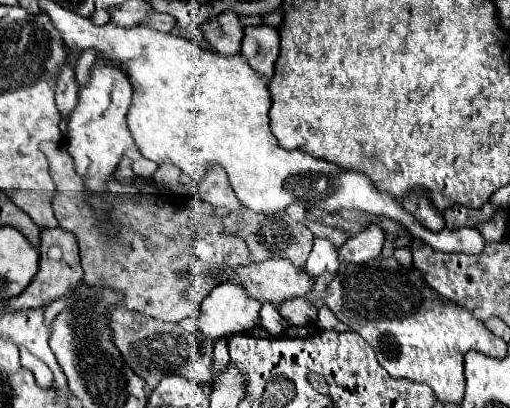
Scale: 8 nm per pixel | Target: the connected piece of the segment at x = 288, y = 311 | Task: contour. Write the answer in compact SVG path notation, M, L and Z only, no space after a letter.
M293 298L279 306L279 314L291 324L291 326L311 326L317 322L317 308L307 302L305 298Z

